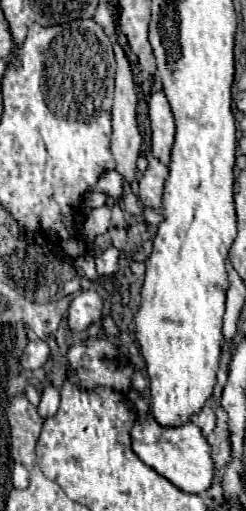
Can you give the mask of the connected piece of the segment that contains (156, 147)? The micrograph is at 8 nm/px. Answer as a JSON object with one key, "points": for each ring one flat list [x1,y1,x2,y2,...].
{"points":[[162,92,150,98,150,122,152,122,152,154,162,164,170,162,170,150,174,144,174,116,170,104]]}

